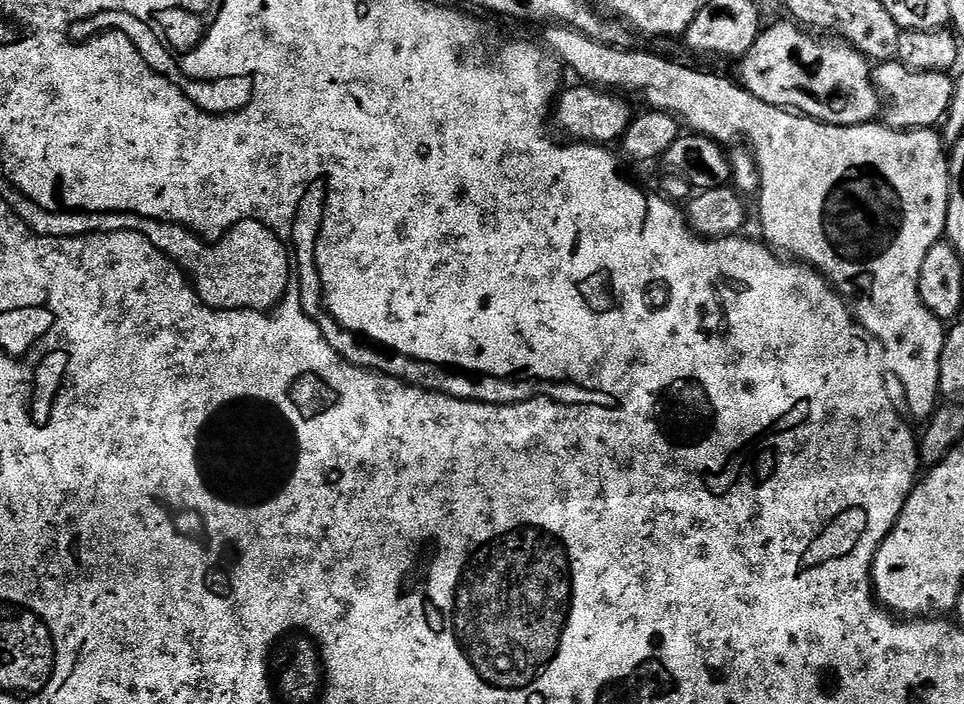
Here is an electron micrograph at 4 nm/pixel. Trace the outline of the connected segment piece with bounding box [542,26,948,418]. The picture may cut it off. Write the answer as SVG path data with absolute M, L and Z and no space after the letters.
M548 26L544 29L546 30L542 40L548 51L560 61L561 65L568 67L569 64L584 79L581 81L585 85L595 86L601 90L615 90L617 93L627 94L629 97L641 96L648 103L645 105L649 109L668 112L671 116L675 116L685 129L699 132L701 136L708 136L711 140L718 141L722 146L732 146L743 141L747 147L751 148L752 157L756 159L758 174L760 175L758 197L760 196L760 228L764 231L765 236L763 236L763 239L777 253L787 254L789 257L815 268L844 297L848 307L852 310L857 325L873 341L876 339L880 343L880 348L884 351L885 361L883 360L883 363L885 365L888 363L892 367L893 374L900 379L900 384L904 387L904 400L908 403L909 413L907 412L907 415L909 417L931 417L938 407L936 399L941 399L942 396L940 390L940 359L942 358L942 346L946 335L946 324L945 321L937 318L922 302L920 297L920 275L922 274L922 262L926 262L926 254L930 254L932 247L941 243L944 236L944 227L946 226L948 157L941 133L935 127L890 128L883 122L869 122L867 124L855 124L854 126L823 124L821 120L801 116L800 113L787 108L770 106L766 102L754 98L754 94L750 94L744 88L741 88L735 79L727 80L726 77L715 76L712 72L699 72L696 68L687 68L684 64L675 64L674 61L667 60L664 56L655 56L652 52L632 52L631 47L617 48L615 44L603 44L573 28Z

